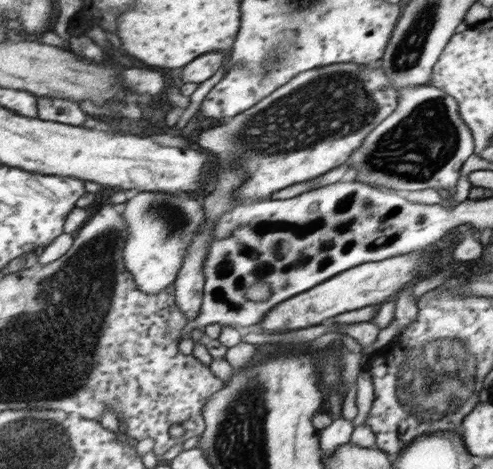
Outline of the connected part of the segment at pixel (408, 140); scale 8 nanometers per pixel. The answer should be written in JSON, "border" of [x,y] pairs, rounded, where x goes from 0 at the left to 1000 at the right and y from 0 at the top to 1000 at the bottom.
{"border":[[[878,179],[813,190],[805,209],[807,228],[793,249],[769,262],[740,299],[736,313],[720,322],[720,330],[712,330],[712,348],[704,352],[720,360],[720,382],[744,386],[757,399],[785,399],[801,407],[919,403],[927,394],[927,382],[935,377],[931,365],[939,348],[959,326],[959,296],[951,271],[937,256],[929,213]]]}

